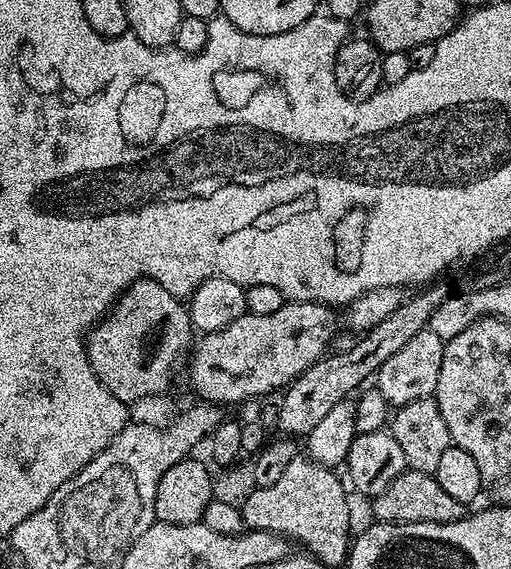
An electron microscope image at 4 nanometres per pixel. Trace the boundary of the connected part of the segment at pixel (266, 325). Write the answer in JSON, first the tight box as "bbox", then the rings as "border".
{"bbox":[186,300,335,406],"border":[[[296,300],[283,303],[277,314],[248,314],[221,330],[202,333],[194,341],[186,365],[192,390],[200,401],[224,406],[286,389],[311,364],[328,354],[335,336],[335,316],[331,312],[328,305]]]}

